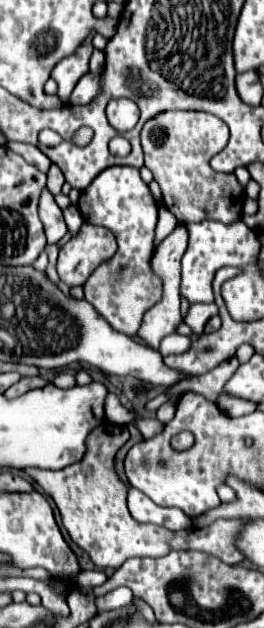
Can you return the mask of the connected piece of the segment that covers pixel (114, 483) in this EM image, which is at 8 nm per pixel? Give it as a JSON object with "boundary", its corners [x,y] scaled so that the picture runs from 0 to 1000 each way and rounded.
{"boundary":[[[390,674],[337,693],[330,725],[307,734],[223,750],[163,750],[140,744],[95,747],[110,760],[133,763],[201,791],[277,865],[314,877],[337,877],[345,893],[383,906],[451,906],[496,887],[617,887],[655,874],[754,874],[807,881],[860,900],[905,900],[920,884],[890,874],[883,855],[913,839],[913,826],[822,826],[769,842],[723,839],[701,846],[640,846],[625,839],[519,833],[489,820],[481,775],[451,766],[432,747],[436,723],[489,697],[481,678]]]}

